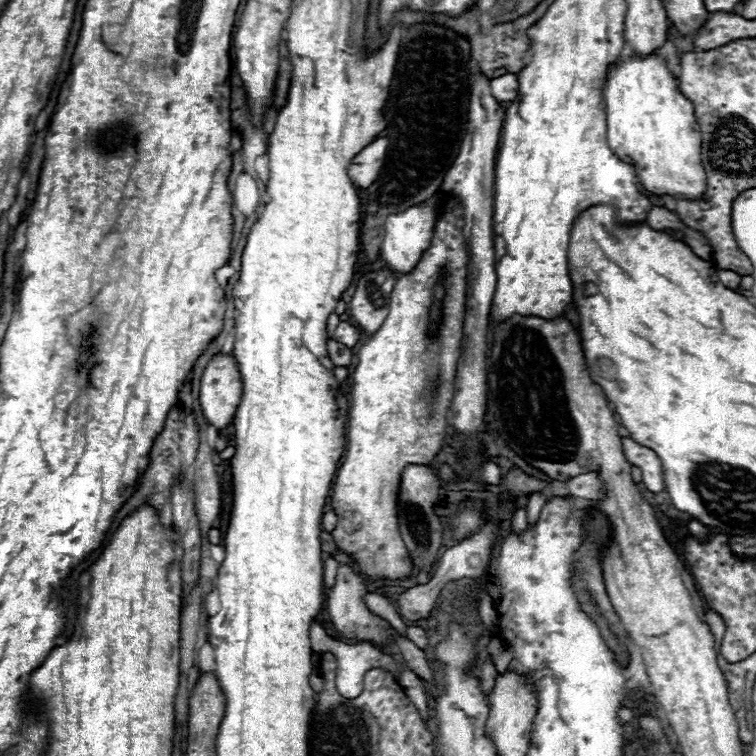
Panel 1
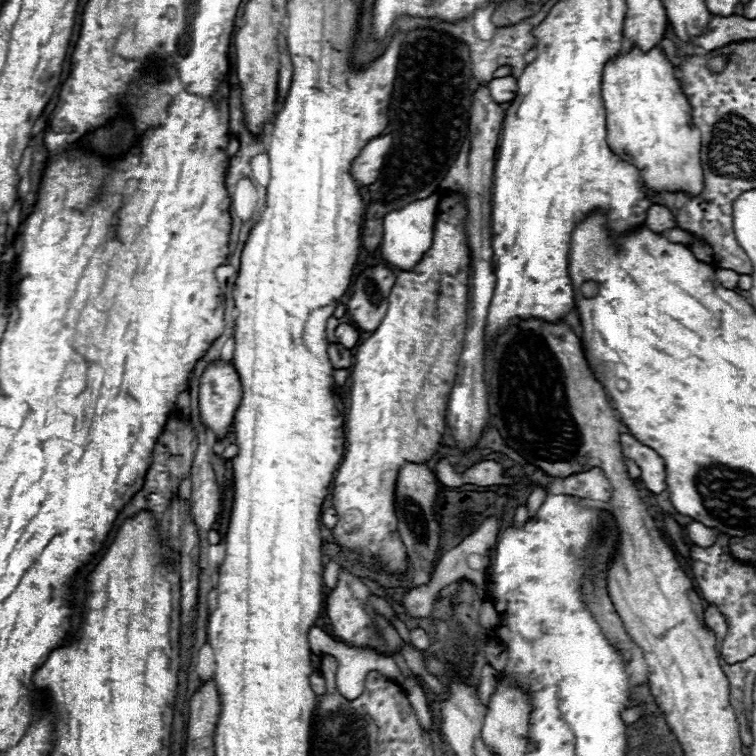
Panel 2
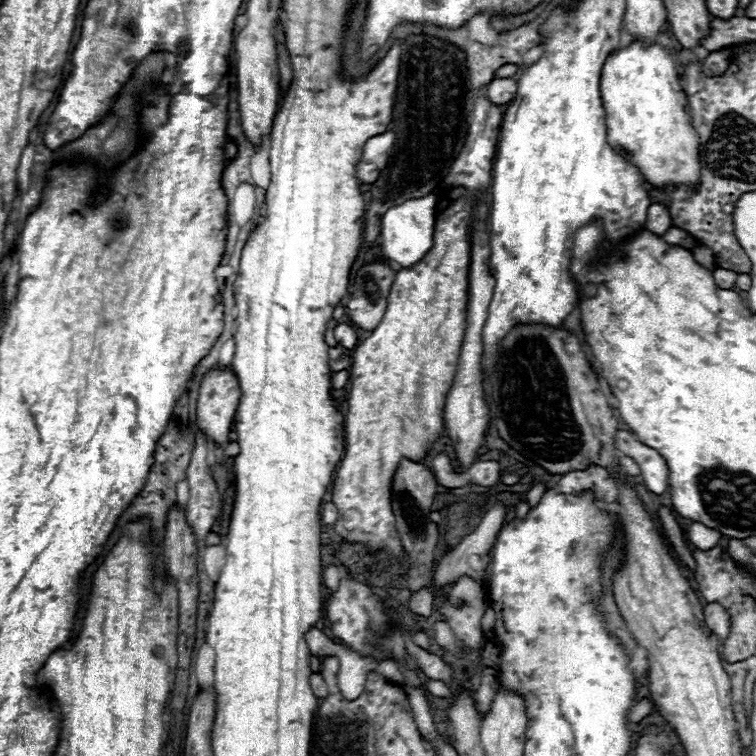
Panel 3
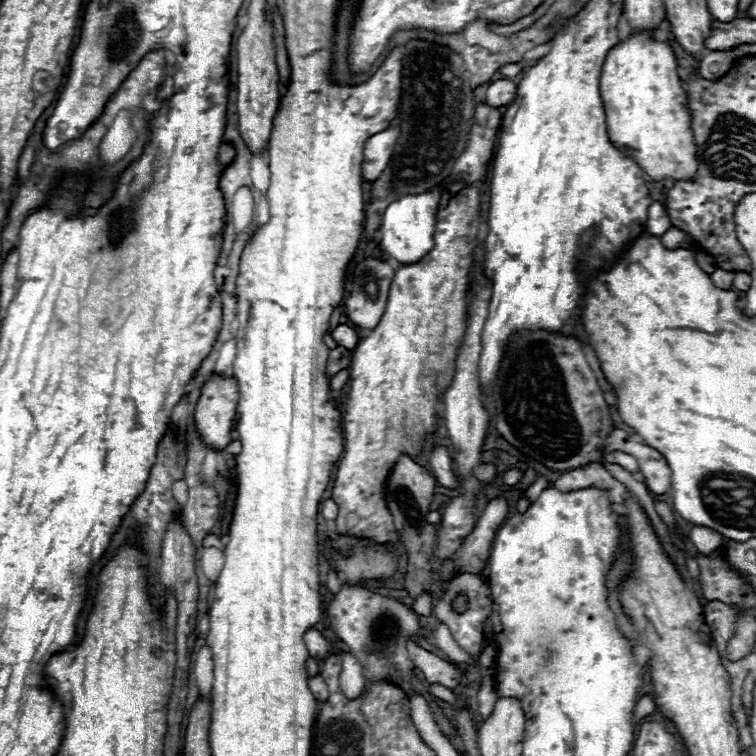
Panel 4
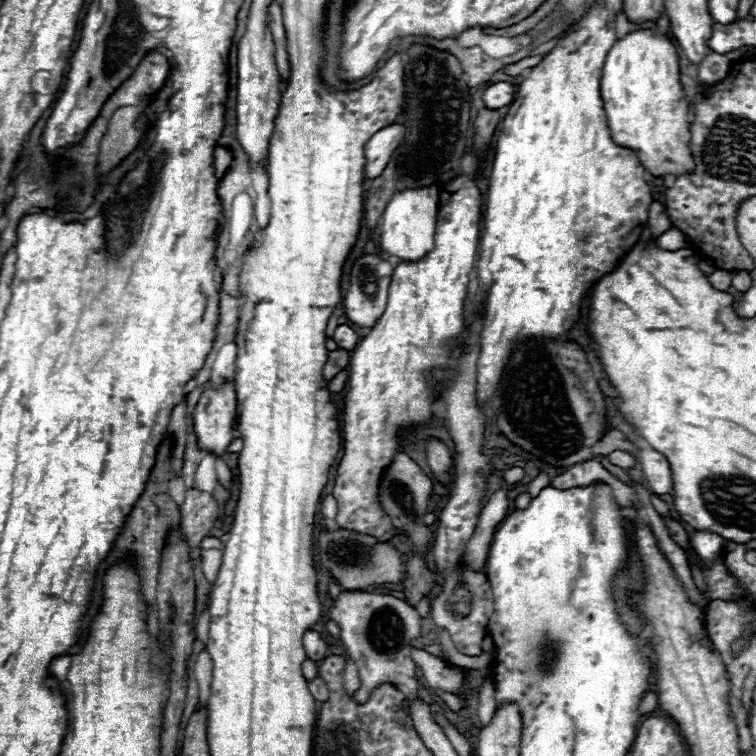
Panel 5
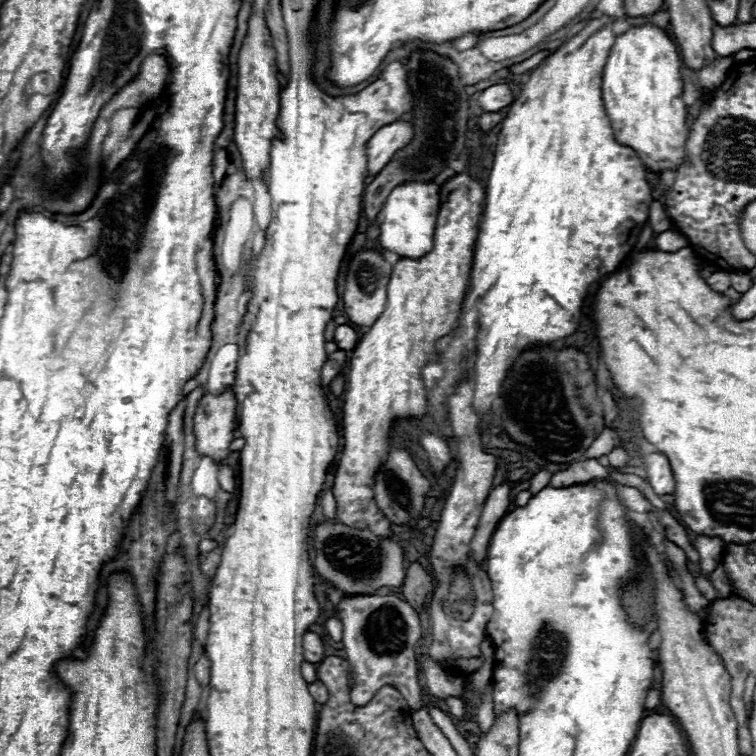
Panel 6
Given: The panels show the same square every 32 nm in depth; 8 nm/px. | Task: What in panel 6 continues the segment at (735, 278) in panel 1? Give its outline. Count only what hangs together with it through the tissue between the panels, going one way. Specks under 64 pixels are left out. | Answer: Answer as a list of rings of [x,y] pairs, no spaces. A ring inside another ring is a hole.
[[[714,272],[710,278],[706,278],[706,284],[714,290],[714,292],[726,292],[730,288],[730,274],[728,272]]]

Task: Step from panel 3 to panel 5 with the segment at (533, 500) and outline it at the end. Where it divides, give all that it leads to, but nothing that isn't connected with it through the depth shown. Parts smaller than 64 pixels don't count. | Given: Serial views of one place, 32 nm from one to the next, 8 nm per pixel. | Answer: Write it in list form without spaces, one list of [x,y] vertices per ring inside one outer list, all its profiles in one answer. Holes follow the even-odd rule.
[[[540,472],[540,474],[530,482],[528,492],[530,492],[530,496],[538,496],[538,494],[540,494],[540,490],[542,490],[542,488],[546,488],[546,486],[550,486],[550,478],[548,478],[548,474],[546,474],[546,472]]]

